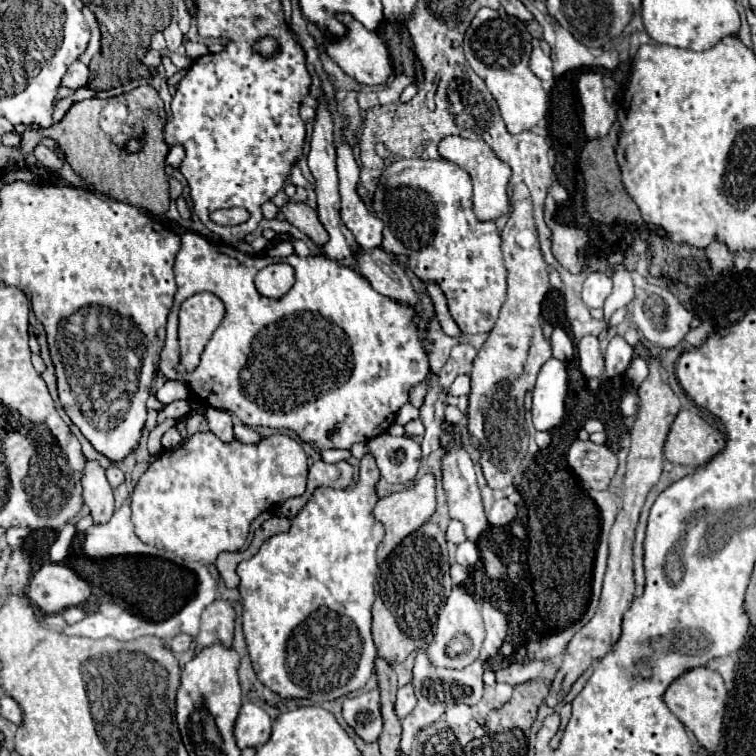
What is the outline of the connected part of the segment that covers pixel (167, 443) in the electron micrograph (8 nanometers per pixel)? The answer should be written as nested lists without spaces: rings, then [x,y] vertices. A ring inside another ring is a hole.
[[[175,426],[169,428],[169,430],[163,434],[163,448],[177,448],[177,446],[181,446],[181,442],[183,442],[183,438],[179,436],[179,432],[177,432]]]

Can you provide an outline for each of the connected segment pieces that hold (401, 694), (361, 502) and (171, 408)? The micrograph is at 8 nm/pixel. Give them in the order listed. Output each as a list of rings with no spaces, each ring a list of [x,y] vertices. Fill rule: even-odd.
[[[407,684],[407,686],[403,686],[403,688],[397,690],[395,714],[397,714],[399,720],[405,718],[405,716],[415,708],[415,704],[417,704],[417,700],[415,700],[415,696],[413,696],[413,688],[411,688],[411,684]]]
[[[365,454],[355,486],[349,490],[317,488],[307,506],[291,520],[291,530],[271,536],[251,560],[241,562],[237,568],[243,598],[243,630],[253,670],[281,698],[335,700],[363,688],[373,674],[373,662],[377,658],[371,636],[371,604],[377,576],[375,550],[385,534],[383,526],[371,514],[379,500],[375,492],[377,480],[379,470],[375,458]]]
[[[175,400],[175,402],[167,404],[167,406],[158,413],[157,425],[161,424],[163,420],[167,420],[167,418],[175,418],[175,420],[185,418],[189,412],[191,412],[191,408],[189,408],[187,400]]]

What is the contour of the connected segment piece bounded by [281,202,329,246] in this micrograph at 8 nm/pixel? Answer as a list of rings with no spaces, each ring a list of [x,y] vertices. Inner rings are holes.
[[[287,202],[281,208],[285,220],[289,220],[293,226],[297,226],[303,234],[307,234],[317,246],[325,246],[327,244],[327,230],[325,226],[319,222],[319,216],[315,214],[315,210],[307,204],[297,204],[297,202]]]

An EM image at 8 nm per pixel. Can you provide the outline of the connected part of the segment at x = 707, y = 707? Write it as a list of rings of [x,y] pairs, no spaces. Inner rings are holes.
[[[699,666],[695,670],[683,672],[677,680],[671,682],[671,686],[663,694],[669,710],[687,726],[693,730],[695,738],[711,750],[713,754],[719,754],[721,750],[721,724],[723,724],[723,712],[725,712],[725,700],[727,700],[727,688],[723,684],[723,678],[719,672],[711,670],[709,666]]]

